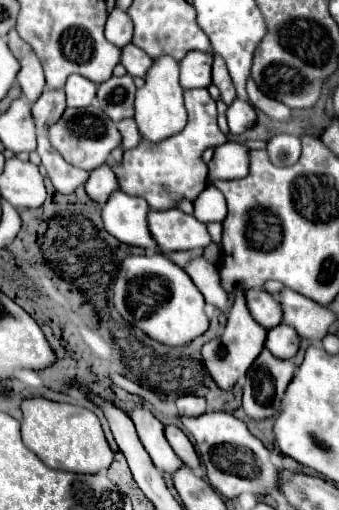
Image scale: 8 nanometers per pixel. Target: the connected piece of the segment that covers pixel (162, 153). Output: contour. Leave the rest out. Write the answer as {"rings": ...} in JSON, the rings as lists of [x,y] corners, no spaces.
{"rings":[[[186,90],[184,100],[188,110],[188,124],[182,132],[164,140],[162,144],[152,144],[142,138],[140,146],[124,152],[124,160],[120,164],[112,164],[120,182],[120,190],[146,198],[154,210],[172,208],[182,198],[194,200],[206,184],[206,164],[200,158],[202,152],[226,142],[226,134],[217,124],[216,102],[208,90]]]}

